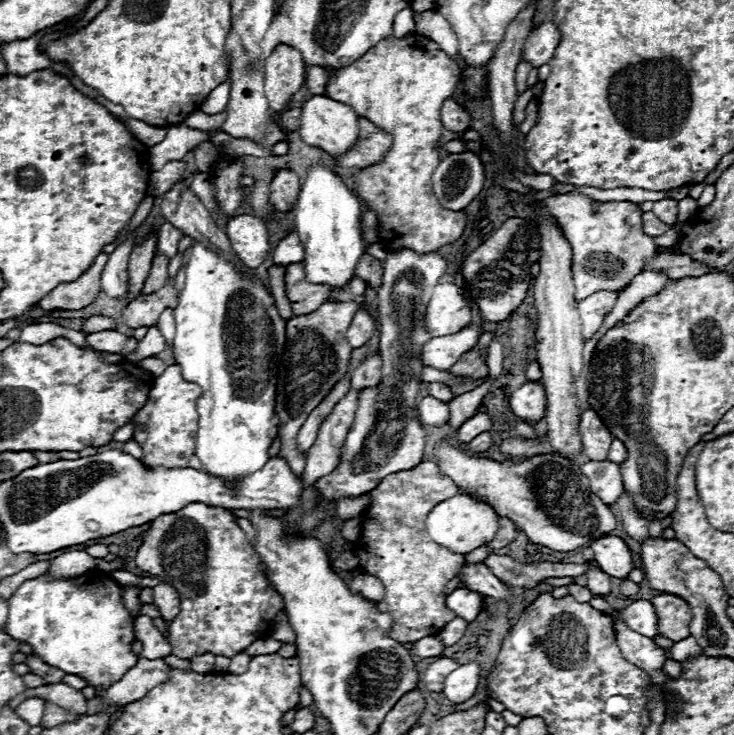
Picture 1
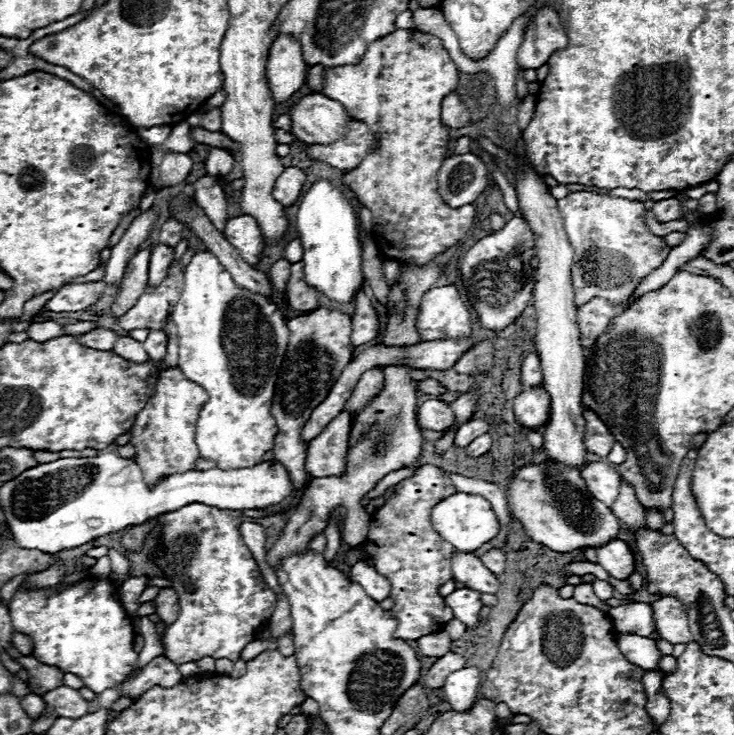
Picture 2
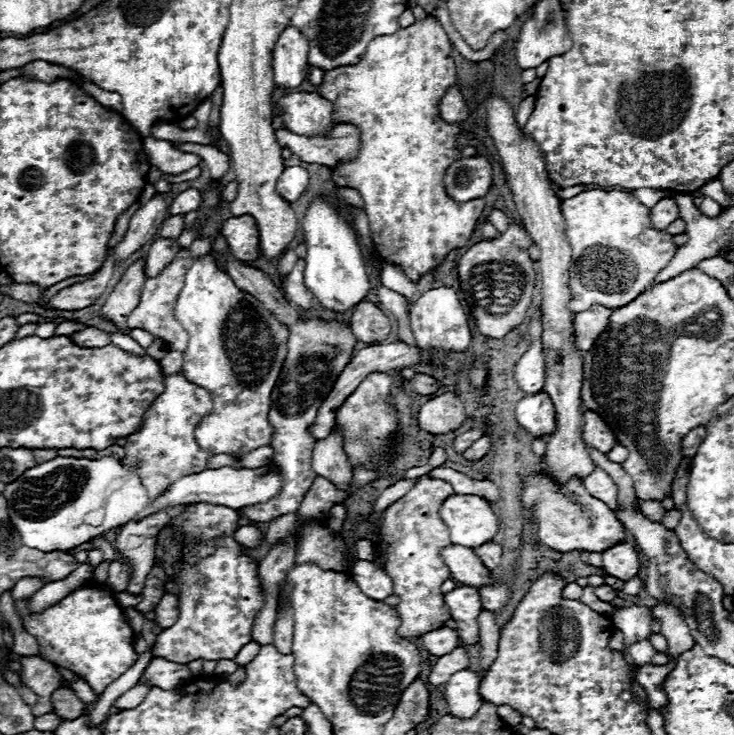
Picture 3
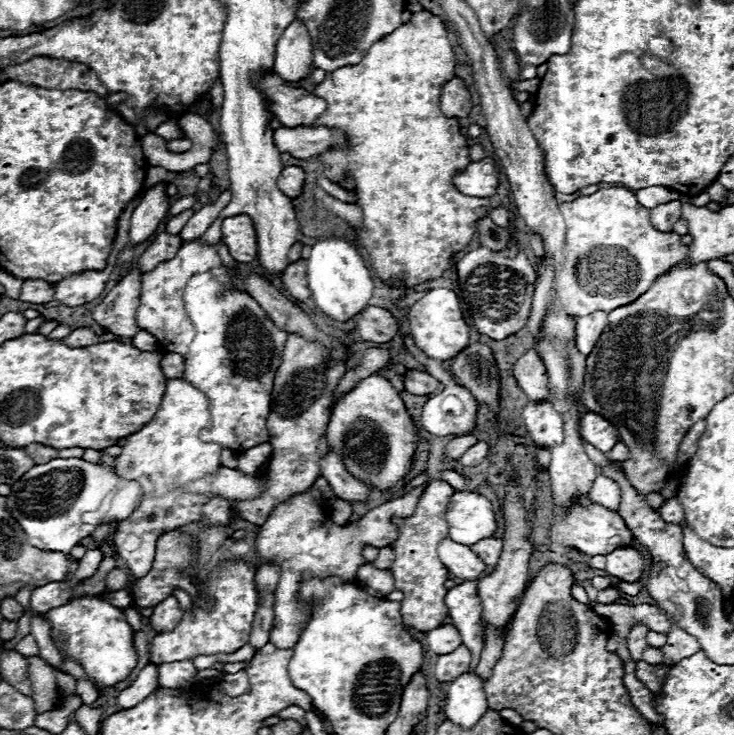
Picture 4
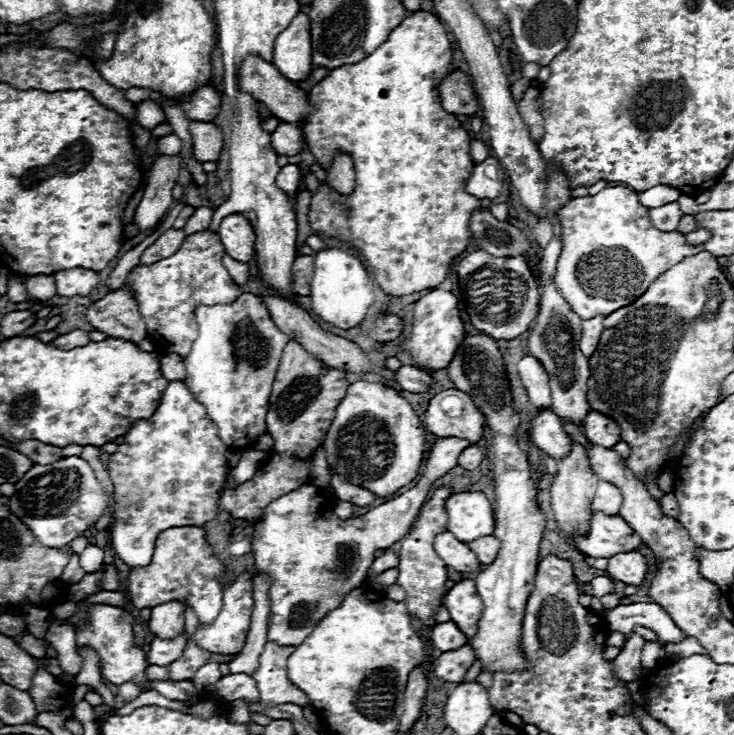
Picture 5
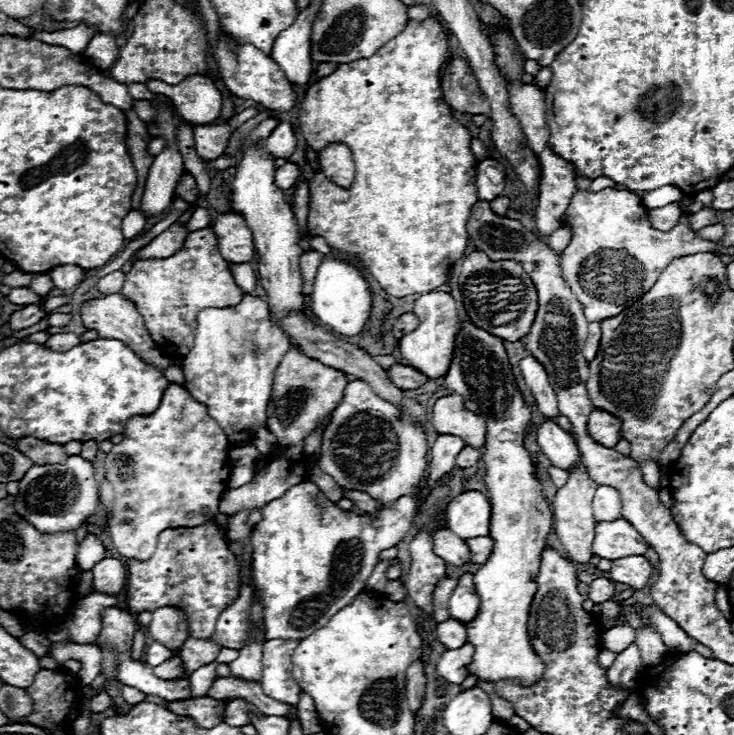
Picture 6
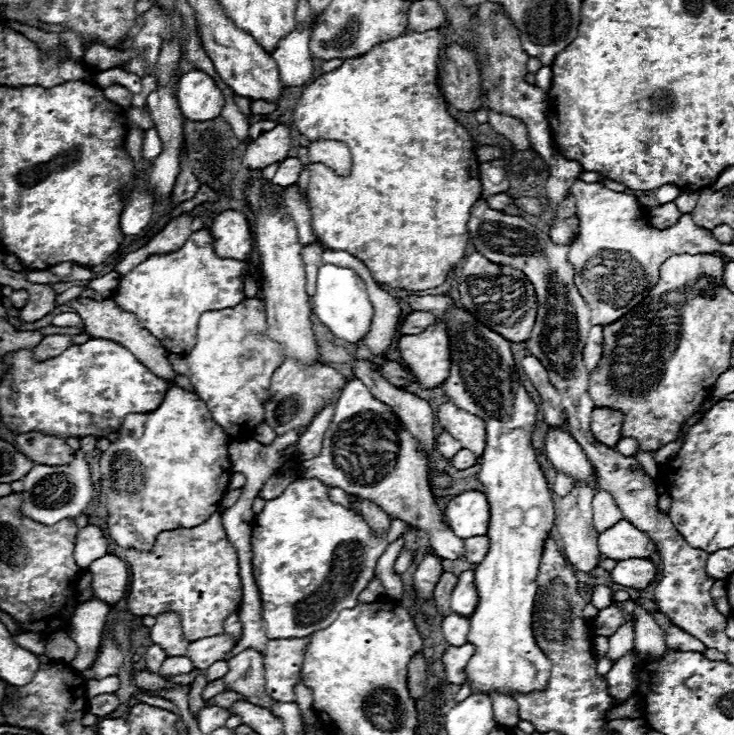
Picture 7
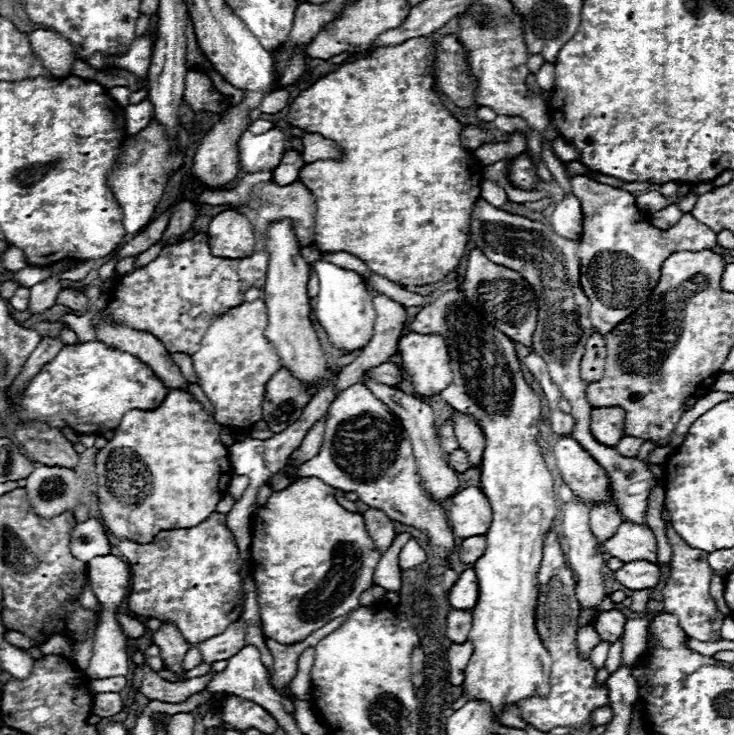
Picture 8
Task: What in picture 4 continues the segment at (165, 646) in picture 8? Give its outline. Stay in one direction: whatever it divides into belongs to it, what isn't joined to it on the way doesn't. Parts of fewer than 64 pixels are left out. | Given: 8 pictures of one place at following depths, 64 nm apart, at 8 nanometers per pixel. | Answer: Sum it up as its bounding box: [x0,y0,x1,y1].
[150,596,182,634]

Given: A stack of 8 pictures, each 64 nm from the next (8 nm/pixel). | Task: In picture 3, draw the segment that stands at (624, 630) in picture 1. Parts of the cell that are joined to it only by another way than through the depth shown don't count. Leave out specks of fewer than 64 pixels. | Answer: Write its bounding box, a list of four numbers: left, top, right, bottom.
[626,640,656,666]

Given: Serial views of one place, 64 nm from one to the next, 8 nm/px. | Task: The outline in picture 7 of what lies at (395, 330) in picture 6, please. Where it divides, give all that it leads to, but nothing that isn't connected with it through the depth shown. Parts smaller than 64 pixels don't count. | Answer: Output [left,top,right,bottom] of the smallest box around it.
[400,312,436,334]

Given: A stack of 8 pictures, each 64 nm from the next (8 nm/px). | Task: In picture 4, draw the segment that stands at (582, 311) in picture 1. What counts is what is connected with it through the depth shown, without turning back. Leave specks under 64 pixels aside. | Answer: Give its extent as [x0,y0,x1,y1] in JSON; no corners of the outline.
[576,310,606,354]

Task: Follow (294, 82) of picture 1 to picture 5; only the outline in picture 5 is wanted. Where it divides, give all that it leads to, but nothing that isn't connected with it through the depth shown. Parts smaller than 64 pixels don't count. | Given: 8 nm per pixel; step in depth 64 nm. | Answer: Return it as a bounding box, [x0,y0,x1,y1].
[272,12,312,82]

